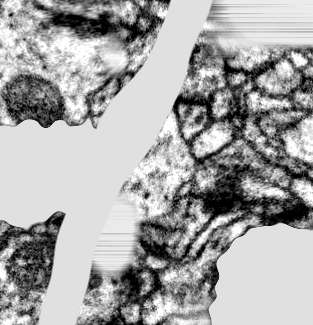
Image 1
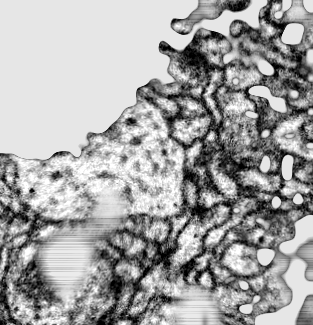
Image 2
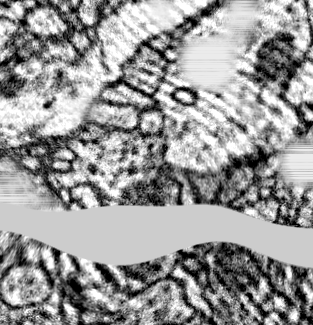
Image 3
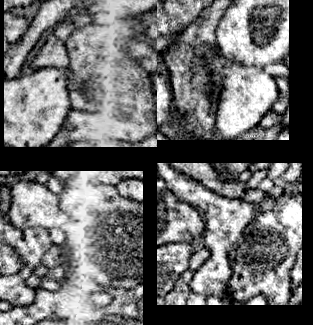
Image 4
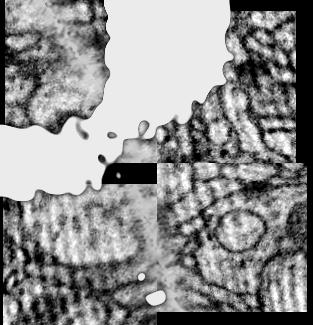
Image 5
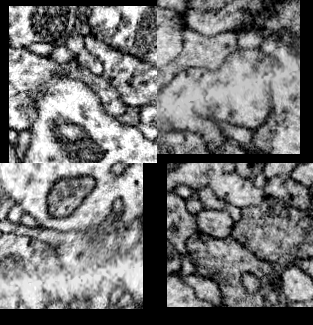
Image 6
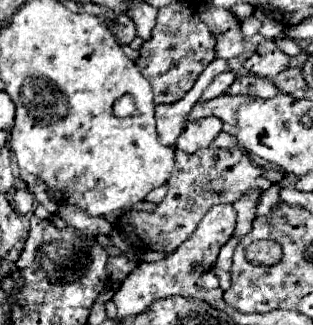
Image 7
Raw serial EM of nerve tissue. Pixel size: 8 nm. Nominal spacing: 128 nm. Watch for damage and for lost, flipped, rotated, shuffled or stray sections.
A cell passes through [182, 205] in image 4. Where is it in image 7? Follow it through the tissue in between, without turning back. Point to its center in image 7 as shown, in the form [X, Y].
[221, 174]

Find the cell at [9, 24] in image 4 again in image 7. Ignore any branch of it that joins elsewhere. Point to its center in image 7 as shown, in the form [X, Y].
[268, 62]

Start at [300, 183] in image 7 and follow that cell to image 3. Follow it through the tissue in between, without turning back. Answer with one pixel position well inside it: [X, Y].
[6, 165]

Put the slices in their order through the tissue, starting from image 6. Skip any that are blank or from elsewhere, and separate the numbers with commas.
6, 5, 2, 1, 7, 3, 4

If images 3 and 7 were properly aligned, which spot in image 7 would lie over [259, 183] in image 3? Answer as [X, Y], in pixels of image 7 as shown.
[52, 202]

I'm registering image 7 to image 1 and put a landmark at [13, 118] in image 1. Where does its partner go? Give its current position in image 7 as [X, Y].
[23, 126]

